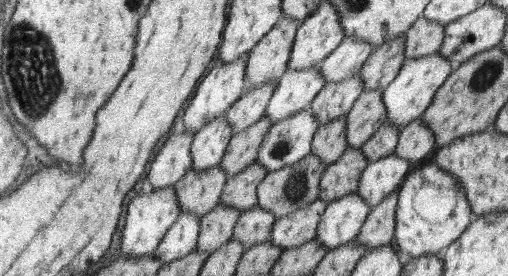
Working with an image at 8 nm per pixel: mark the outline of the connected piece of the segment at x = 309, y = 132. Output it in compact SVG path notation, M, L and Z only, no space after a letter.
M311 108L273 124L258 155L269 173L299 163L312 153L314 135L320 125Z

